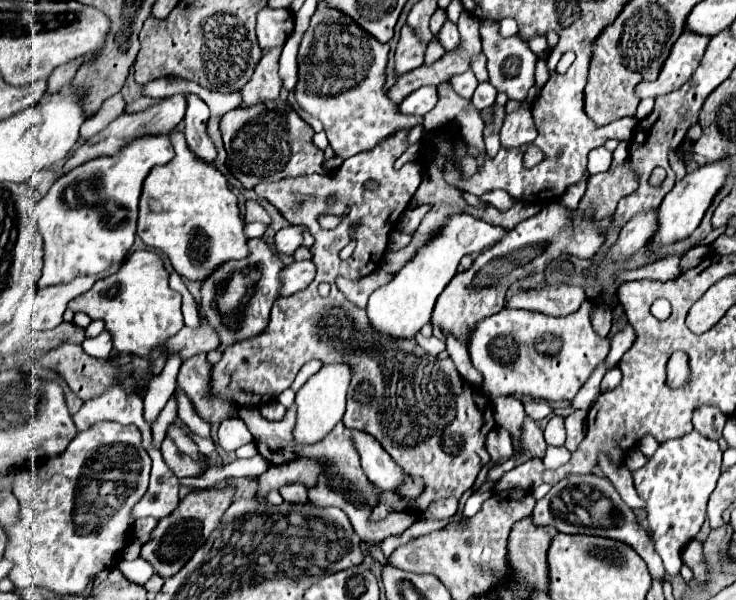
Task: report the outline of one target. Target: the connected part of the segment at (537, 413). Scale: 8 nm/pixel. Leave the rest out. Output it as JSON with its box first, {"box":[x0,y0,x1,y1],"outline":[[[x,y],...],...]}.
{"box":[524,400,552,420],"outline":[[[538,400],[538,402],[524,402],[526,406],[526,414],[532,418],[532,420],[540,420],[548,414],[552,414],[552,408],[548,406],[548,402],[544,400]]]}

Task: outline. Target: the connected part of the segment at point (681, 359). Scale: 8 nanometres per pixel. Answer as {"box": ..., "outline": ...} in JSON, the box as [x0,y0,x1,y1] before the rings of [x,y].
{"box":[666,352,690,388],"outline":[[[674,352],[672,358],[666,364],[666,372],[668,372],[668,384],[672,388],[682,386],[688,376],[690,376],[690,366],[688,366],[688,356],[684,352]]]}

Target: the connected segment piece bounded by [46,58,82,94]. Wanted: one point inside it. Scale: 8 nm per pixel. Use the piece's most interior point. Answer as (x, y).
(61, 77)

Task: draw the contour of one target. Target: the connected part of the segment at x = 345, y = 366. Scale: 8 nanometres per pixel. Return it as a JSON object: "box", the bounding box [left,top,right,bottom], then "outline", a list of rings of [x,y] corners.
{"box":[294,362,354,444],"outline":[[[348,362],[324,364],[296,394],[296,426],[294,426],[294,442],[296,444],[316,444],[320,442],[344,416],[346,394],[350,380],[354,376],[354,368]]]}

